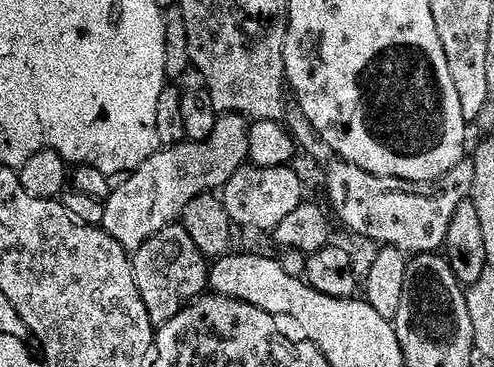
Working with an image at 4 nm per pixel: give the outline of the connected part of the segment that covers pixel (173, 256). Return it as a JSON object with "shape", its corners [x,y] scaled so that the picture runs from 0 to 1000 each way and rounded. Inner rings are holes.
{"shape":[[[368,619],[332,624],[328,635],[289,662],[289,673],[267,692],[265,708],[289,837],[298,837],[298,858],[312,891],[336,886],[340,875],[354,869],[354,858],[381,842],[417,796],[425,725]]]}

